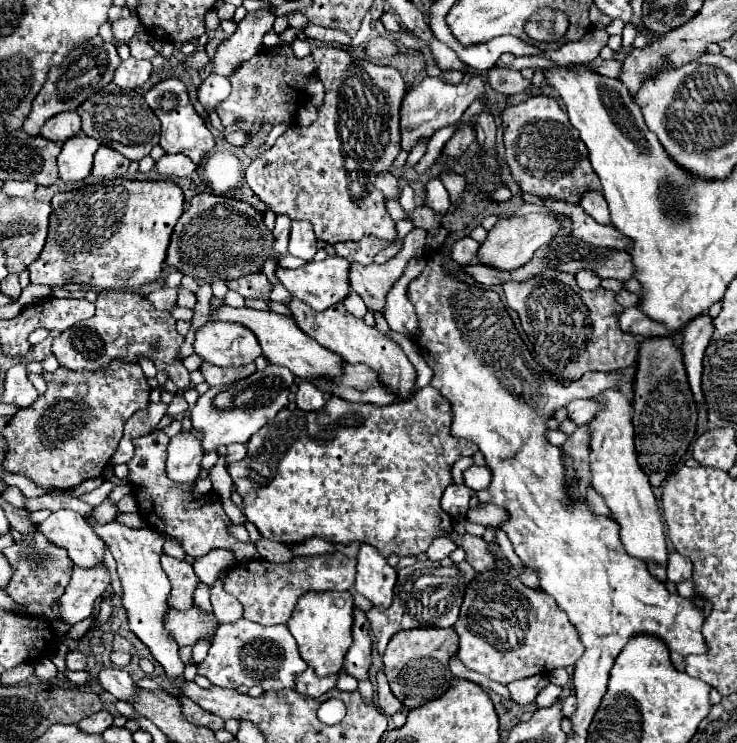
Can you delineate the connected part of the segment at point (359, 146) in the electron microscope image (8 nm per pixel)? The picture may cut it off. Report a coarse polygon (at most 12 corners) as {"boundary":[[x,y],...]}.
{"boundary":[[313,50],[325,98],[245,170],[327,244],[395,222],[401,74]]}

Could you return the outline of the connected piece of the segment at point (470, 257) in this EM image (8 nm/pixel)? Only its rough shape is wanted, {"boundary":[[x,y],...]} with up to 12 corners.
{"boundary":[[465,236],[453,244],[449,258],[475,262],[479,242]]}

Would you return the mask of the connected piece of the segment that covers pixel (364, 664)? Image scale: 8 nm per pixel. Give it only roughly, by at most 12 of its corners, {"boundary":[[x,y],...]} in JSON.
{"boundary":[[355,608],[353,644],[345,670],[367,678],[371,666],[369,620]]}

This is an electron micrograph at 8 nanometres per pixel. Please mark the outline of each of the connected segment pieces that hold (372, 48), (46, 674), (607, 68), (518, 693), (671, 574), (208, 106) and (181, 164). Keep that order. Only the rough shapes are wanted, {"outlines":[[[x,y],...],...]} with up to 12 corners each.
{"outlines":[[[373,36],[365,44],[365,54],[373,60],[393,56],[395,44]],[[35,662],[35,676],[49,680],[57,676],[55,664]],[[595,58],[591,66],[597,74],[617,78],[621,62]],[[547,674],[507,684],[517,704],[531,704],[549,684]],[[679,552],[667,556],[667,580],[689,578],[693,566]],[[211,74],[197,98],[207,112],[229,96],[231,82]],[[165,154],[155,162],[159,174],[189,176],[195,166],[187,156]]]}

